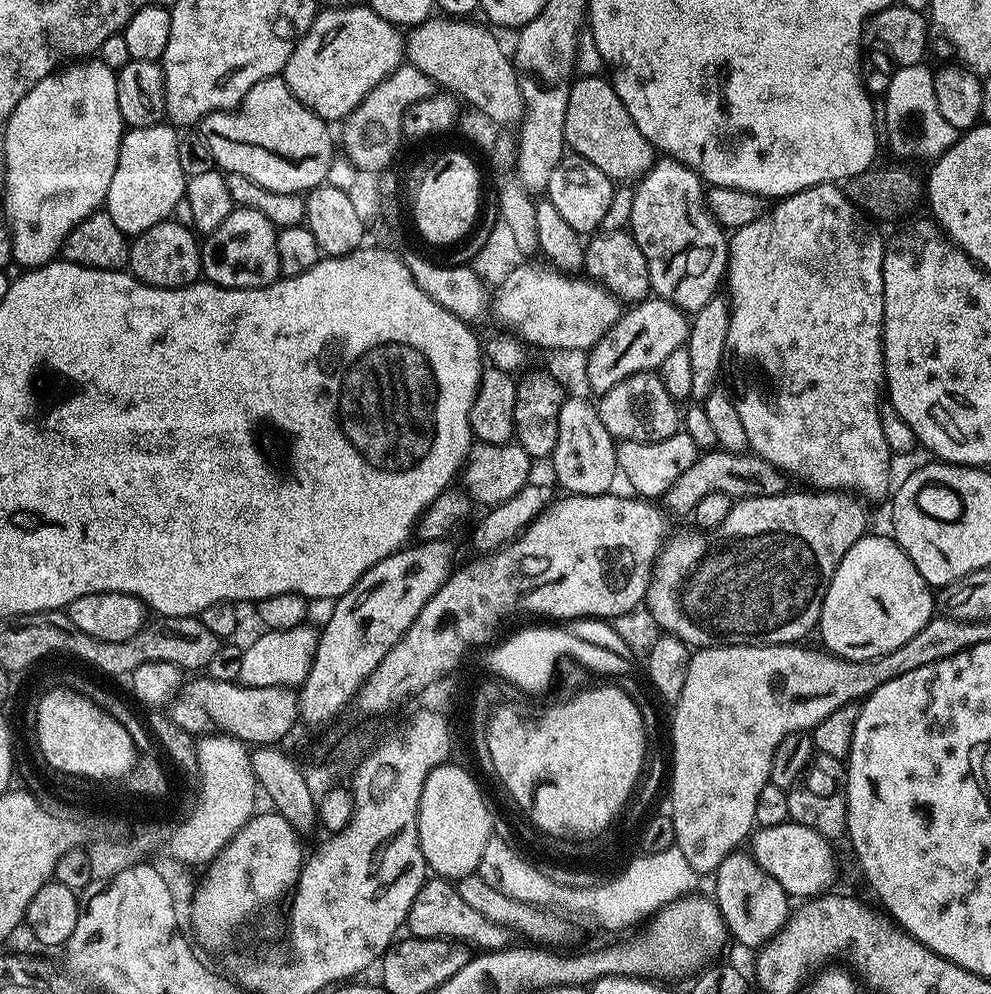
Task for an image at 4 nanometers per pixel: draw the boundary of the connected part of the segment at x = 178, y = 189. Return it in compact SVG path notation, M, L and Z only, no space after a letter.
M168 122L125 131L106 201L106 211L114 218L114 226L118 226L125 236L134 238L140 232L150 230L150 226L169 219L178 202L185 199L186 177L178 162L179 141L177 129Z

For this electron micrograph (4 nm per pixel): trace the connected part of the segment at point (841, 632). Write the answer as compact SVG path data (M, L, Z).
M865 534L861 540L854 542L854 546L850 546L850 550L846 550L842 562L838 562L838 570L834 570L834 578L830 582L830 586L826 590L826 598L822 602L822 614L820 615L818 633L820 632L821 638L824 639L825 645L823 644L823 647L831 655L840 656L844 660L877 660L879 656L890 654L890 650L898 650L898 646L902 646L902 642L910 642L910 638L914 638L914 634L918 634L918 630L922 630L922 626L926 626L926 622L932 619L933 615L933 589L922 578L922 574L918 574L914 562L910 562L908 555L896 545L895 539L888 534L885 534L885 536Z

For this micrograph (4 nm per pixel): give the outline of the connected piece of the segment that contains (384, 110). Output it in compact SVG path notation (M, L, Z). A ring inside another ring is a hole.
M407 62L401 63L385 80L378 82L378 86L374 86L366 98L362 98L352 113L344 117L344 133L338 136L339 143L340 140L344 143L343 155L361 173L383 173L385 160L401 148L396 143L396 136L397 128L404 123L404 115L414 106L414 102L433 95L433 92L433 82L422 74L422 70Z

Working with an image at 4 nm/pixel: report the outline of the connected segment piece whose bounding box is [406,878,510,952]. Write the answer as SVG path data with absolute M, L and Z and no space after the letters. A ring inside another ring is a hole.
M443 878L425 879L408 911L406 928L418 939L461 941L473 949L484 952L498 952L502 948L509 947L510 944L508 929L490 922L490 918L482 918L482 914L472 909L462 899L462 894L458 894L455 883Z

